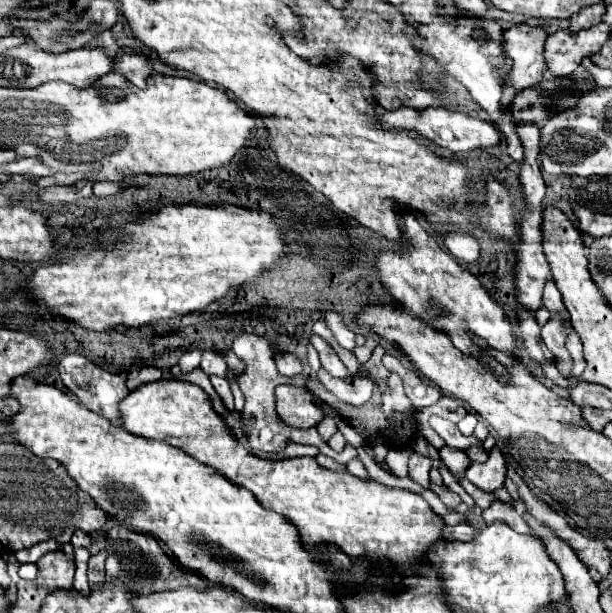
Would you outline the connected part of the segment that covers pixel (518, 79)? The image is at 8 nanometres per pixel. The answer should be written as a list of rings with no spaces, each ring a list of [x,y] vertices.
[[[514,23],[506,31],[506,55],[514,59],[508,83],[516,91],[536,85],[548,75],[548,63],[544,57],[546,39],[546,29],[530,23]]]

